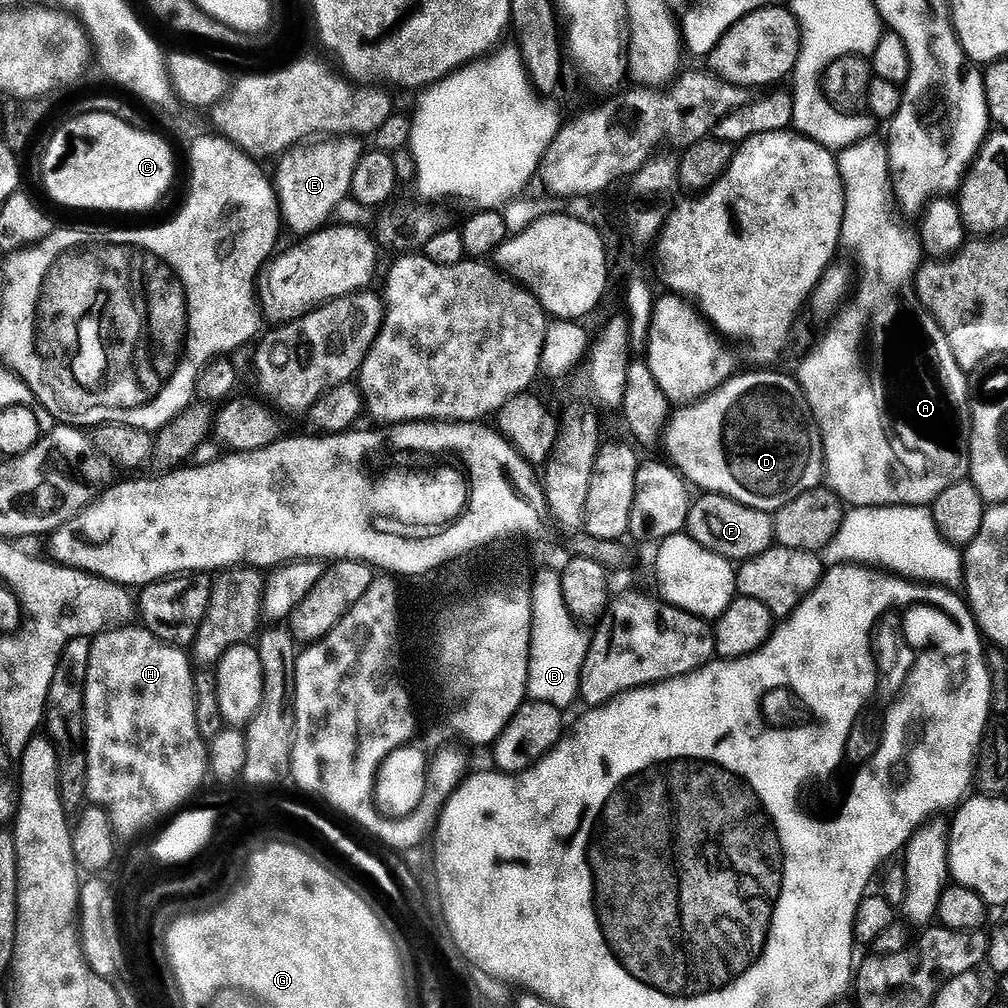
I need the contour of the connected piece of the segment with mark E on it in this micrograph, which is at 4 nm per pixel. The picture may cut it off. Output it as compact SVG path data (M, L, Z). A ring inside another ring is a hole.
M352 134L339 138L320 138L315 142L301 142L279 157L280 169L274 172L274 183L280 198L280 215L299 234L319 232L329 223L332 211L345 199L349 199L354 170L364 156L363 139ZM317 143L317 144L316 144Z

